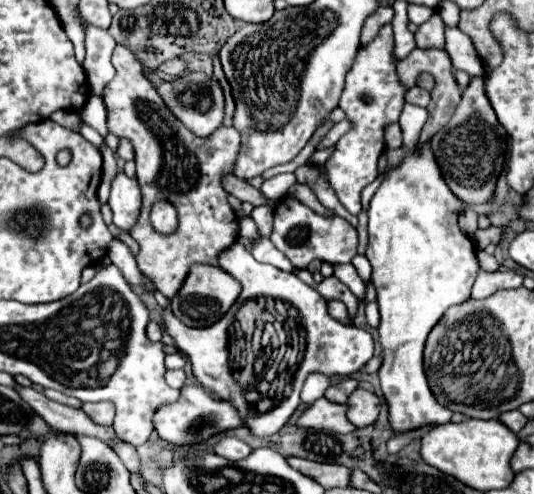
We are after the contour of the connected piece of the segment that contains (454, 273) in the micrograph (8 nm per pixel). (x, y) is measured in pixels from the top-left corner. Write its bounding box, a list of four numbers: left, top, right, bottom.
[367,141,479,433]

